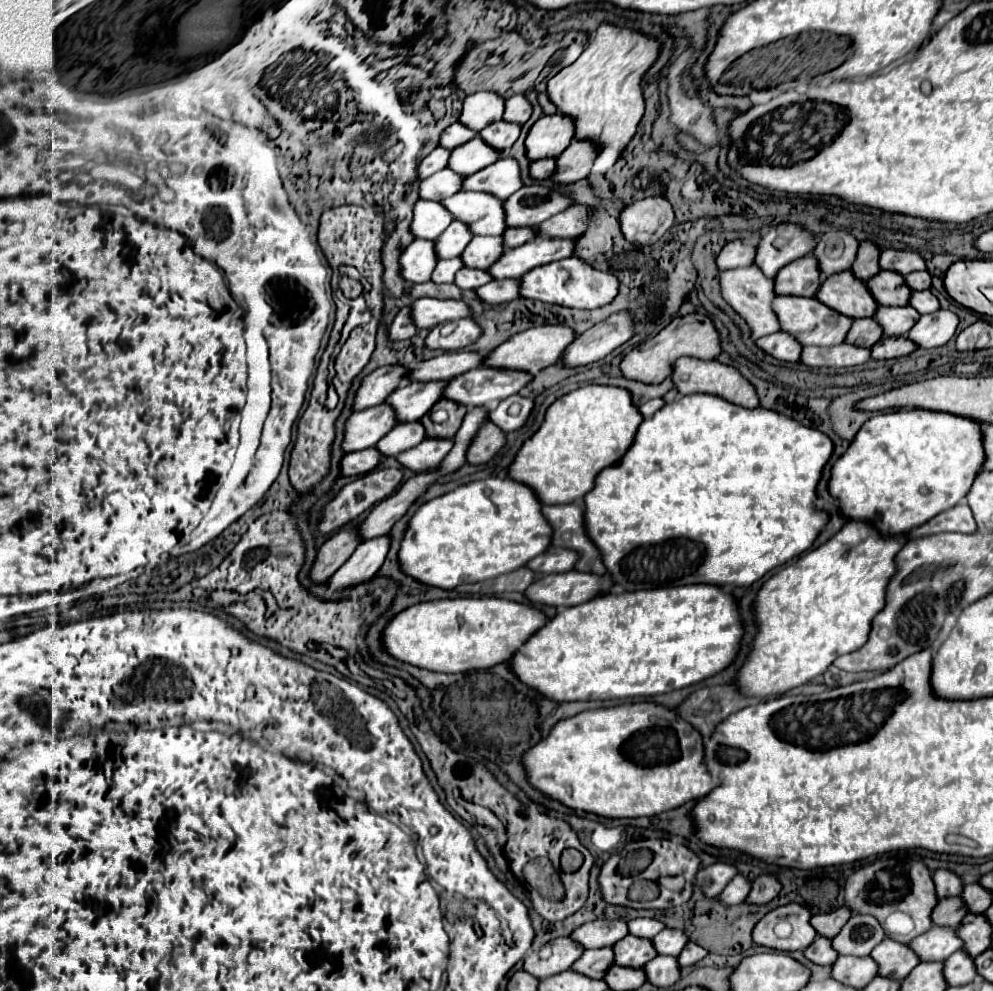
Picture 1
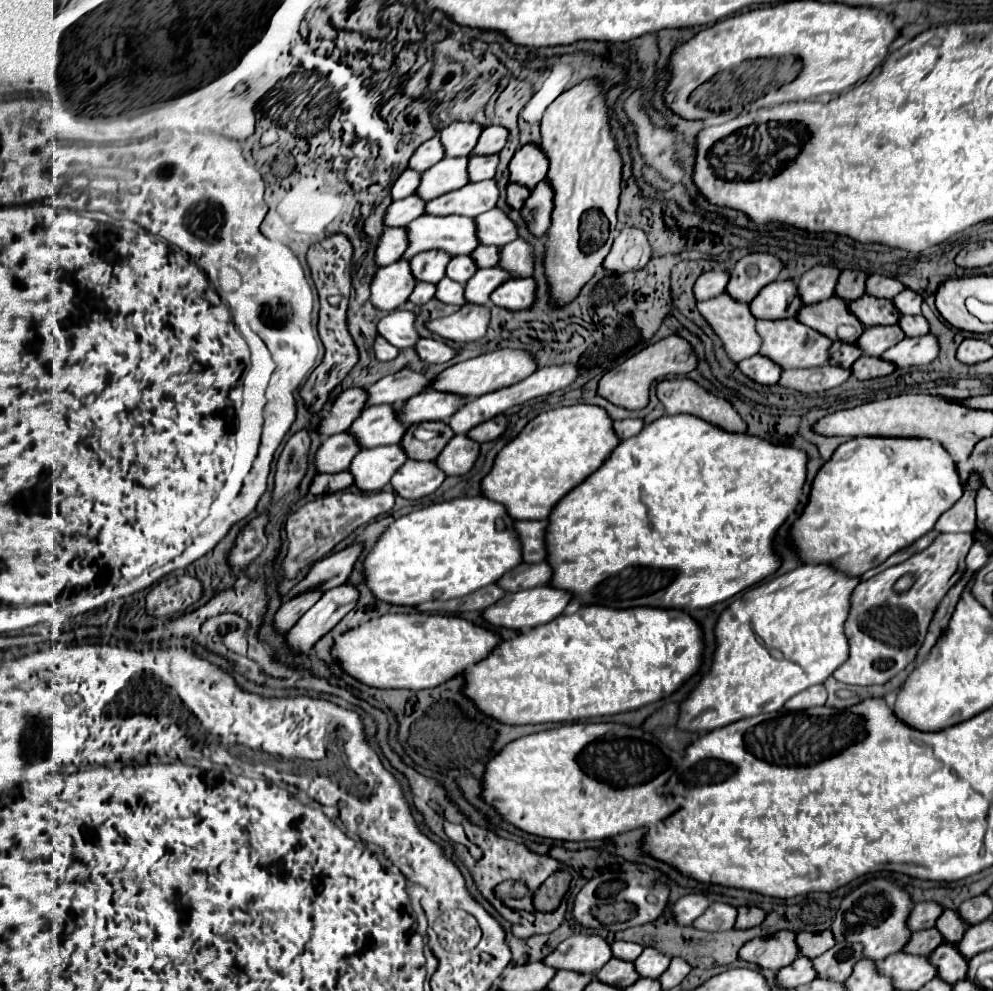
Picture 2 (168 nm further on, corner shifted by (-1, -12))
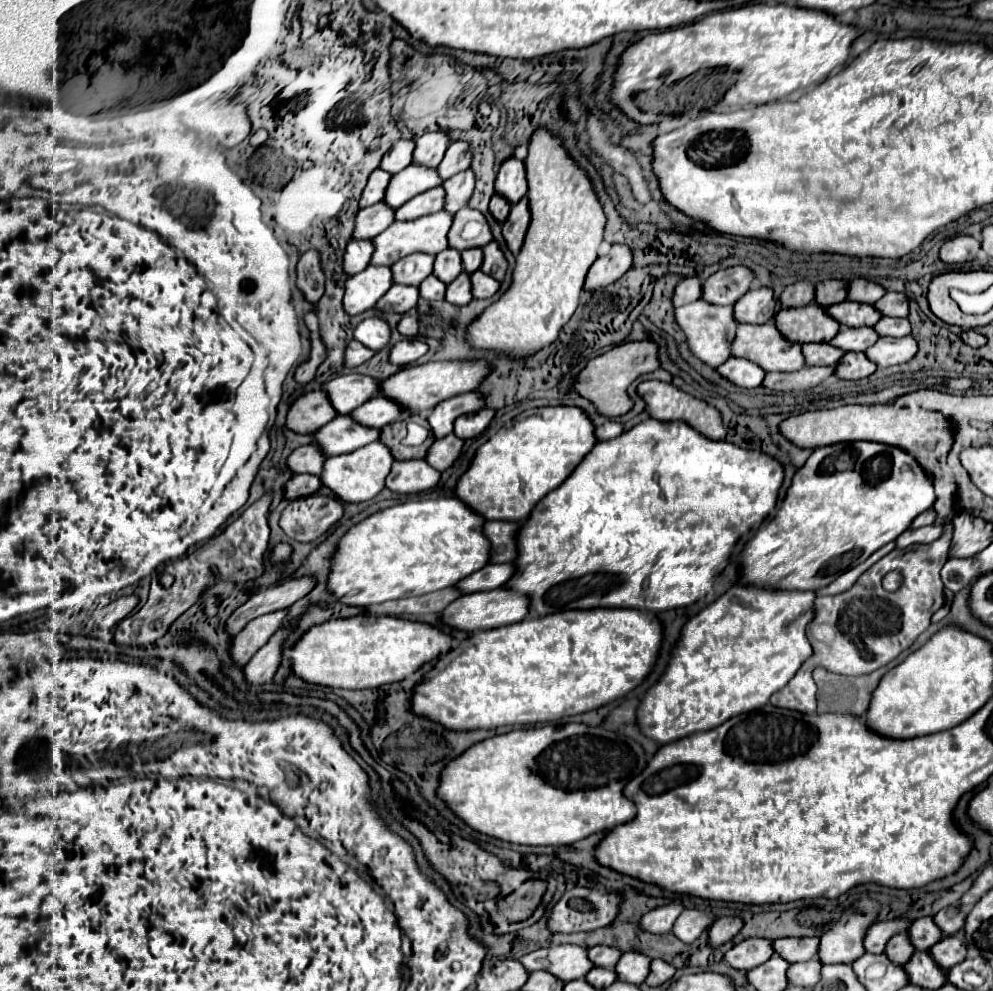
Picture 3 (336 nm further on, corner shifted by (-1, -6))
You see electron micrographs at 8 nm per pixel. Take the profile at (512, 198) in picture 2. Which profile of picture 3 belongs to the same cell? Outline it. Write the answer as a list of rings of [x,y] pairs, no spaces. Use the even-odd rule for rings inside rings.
[[[495,194],[495,196],[491,198],[491,202],[489,202],[489,212],[491,212],[491,216],[493,216],[497,222],[505,222],[507,216],[509,216],[509,210],[511,210],[511,204],[509,204],[505,198],[501,198],[499,194]]]

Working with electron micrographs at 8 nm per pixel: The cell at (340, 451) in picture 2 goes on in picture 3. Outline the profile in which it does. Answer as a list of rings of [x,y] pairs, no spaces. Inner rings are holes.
[[[299,446],[291,452],[291,456],[287,458],[287,468],[295,474],[315,474],[319,476],[323,470],[323,462],[325,456],[317,446]]]

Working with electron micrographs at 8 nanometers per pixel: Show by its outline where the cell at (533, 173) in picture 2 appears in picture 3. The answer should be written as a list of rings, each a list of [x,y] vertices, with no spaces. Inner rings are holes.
[[[509,158],[501,164],[497,180],[495,180],[495,192],[507,198],[511,204],[517,204],[527,194],[525,168],[521,160]]]

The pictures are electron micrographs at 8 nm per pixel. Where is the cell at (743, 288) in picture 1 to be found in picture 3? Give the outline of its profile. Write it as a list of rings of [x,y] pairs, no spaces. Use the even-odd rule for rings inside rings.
[[[697,300],[687,306],[675,308],[675,314],[673,314],[675,322],[685,334],[685,342],[691,354],[711,368],[717,368],[727,358],[731,358],[731,342],[735,338],[735,328],[737,328],[737,322],[733,320],[731,312],[733,312],[733,306],[711,306],[705,300]]]

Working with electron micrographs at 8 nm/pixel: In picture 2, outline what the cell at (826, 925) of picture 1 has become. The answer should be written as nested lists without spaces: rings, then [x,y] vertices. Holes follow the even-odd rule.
[[[823,930],[819,934],[813,932],[799,932],[797,944],[801,948],[801,954],[807,958],[817,958],[829,948],[835,946],[835,936],[831,936],[831,930]]]

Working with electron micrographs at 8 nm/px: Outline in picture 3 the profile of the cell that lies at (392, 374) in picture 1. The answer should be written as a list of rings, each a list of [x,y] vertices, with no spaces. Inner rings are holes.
[[[323,390],[299,396],[287,412],[287,428],[297,434],[313,434],[337,416]]]

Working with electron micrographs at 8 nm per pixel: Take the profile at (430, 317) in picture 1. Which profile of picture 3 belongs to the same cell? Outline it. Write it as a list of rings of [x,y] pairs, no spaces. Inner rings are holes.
[[[367,318],[355,328],[353,338],[369,350],[379,350],[379,348],[387,346],[389,334],[391,334],[391,330],[383,318]]]

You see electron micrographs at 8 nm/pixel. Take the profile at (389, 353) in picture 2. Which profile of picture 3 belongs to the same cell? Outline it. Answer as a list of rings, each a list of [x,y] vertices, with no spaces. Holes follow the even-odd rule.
[[[353,340],[353,342],[347,342],[347,346],[345,346],[345,354],[343,354],[345,368],[355,368],[355,366],[363,364],[365,360],[369,360],[373,354],[375,354],[373,350],[365,348],[363,344],[359,344],[359,342],[355,342],[355,340]]]

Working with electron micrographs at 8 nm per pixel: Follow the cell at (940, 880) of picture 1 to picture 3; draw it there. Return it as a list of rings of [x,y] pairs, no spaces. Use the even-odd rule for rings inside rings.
[[[897,918],[897,920],[885,920],[885,922],[877,922],[877,924],[871,924],[865,932],[865,938],[863,938],[863,948],[865,952],[869,954],[881,954],[887,940],[897,934],[897,932],[905,932],[909,928],[909,920],[905,918]]]

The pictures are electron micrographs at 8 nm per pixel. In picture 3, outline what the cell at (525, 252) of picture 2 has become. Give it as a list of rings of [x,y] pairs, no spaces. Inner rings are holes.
[[[489,242],[483,248],[483,266],[481,266],[481,272],[485,272],[487,276],[491,276],[495,280],[503,280],[505,270],[507,270],[507,262],[505,262],[505,256],[503,256],[499,244],[497,242]]]

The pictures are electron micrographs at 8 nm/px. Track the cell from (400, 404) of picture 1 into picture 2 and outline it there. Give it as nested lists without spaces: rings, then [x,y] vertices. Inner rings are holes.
[[[391,404],[367,406],[349,428],[349,432],[361,442],[363,448],[399,444],[405,430],[407,426],[399,422],[399,406]]]

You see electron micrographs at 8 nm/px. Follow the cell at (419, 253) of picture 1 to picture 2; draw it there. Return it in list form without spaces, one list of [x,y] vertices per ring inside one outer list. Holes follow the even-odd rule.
[[[397,260],[377,270],[371,284],[371,302],[379,310],[391,312],[409,300],[415,284],[417,280],[411,276],[409,260]]]

